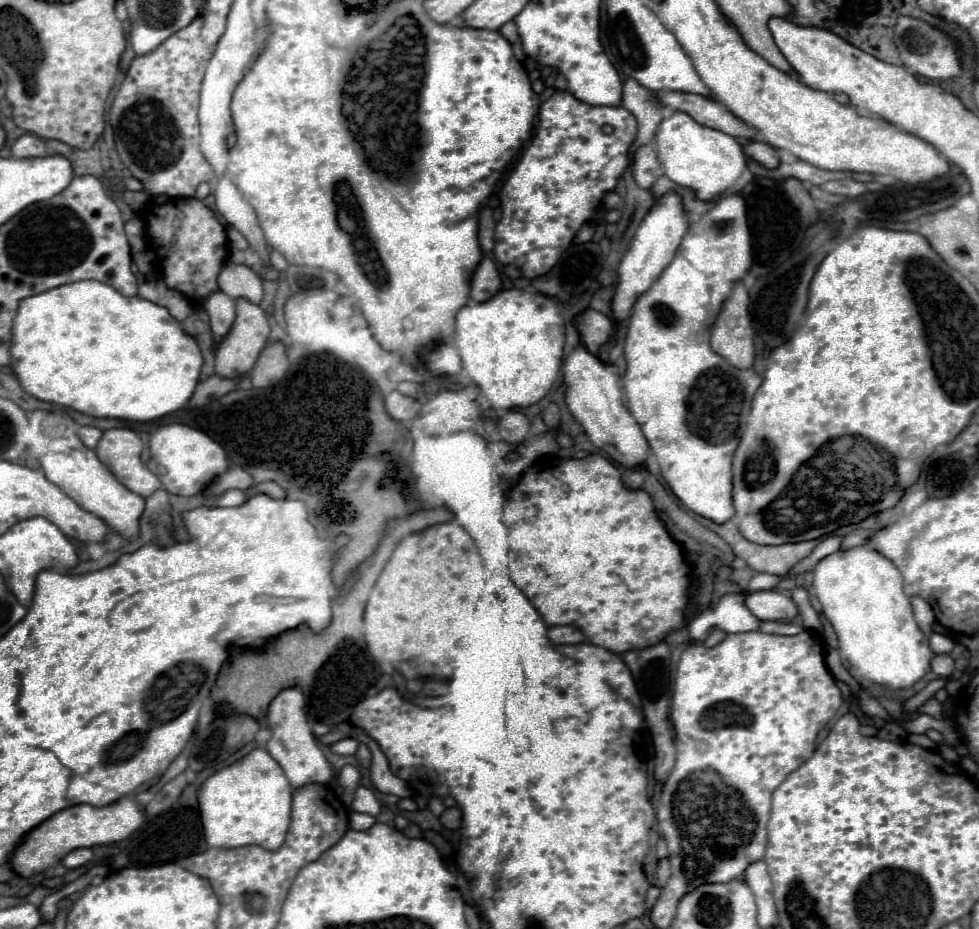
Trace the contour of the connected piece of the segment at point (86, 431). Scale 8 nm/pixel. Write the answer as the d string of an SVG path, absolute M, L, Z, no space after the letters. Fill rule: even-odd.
M81 427L79 429L79 437L81 437L83 445L89 447L89 449L95 449L97 441L101 439L101 435L103 435L103 431L97 429L97 427Z

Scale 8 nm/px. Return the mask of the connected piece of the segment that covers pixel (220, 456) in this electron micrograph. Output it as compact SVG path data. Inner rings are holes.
M181 423L159 427L149 439L149 453L149 469L159 477L163 489L167 489L173 495L197 495L229 467L225 449L221 449L219 443L215 443L203 431Z

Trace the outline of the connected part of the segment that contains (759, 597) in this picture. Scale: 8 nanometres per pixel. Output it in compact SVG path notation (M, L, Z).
M759 591L747 597L747 607L761 621L791 621L799 615L795 601L779 591Z

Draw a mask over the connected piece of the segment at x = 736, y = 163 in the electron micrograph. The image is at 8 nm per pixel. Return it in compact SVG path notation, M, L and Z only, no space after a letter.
M675 111L669 119L661 121L657 131L657 153L663 173L677 185L693 189L703 201L729 189L747 167L747 157L735 137L705 125L697 125L693 117L681 111Z

